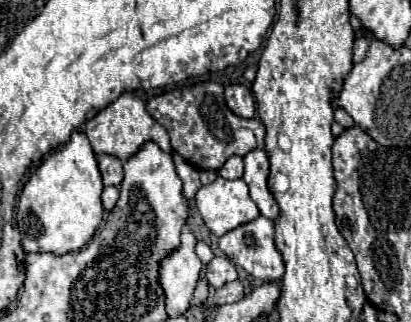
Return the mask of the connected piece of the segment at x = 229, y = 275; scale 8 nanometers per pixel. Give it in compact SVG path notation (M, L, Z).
M215 256L215 258L207 264L207 280L209 280L209 284L215 284L215 286L227 284L229 280L237 280L235 264L233 264L229 258L219 258L219 256Z

